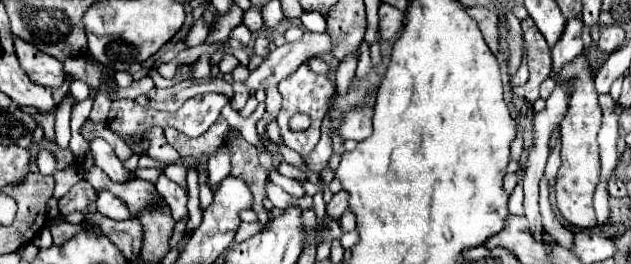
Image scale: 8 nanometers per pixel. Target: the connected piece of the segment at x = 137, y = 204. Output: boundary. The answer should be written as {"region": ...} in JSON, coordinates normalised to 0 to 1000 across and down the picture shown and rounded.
{"region":[[[174,678],[174,708],[152,716],[152,723],[174,723],[174,731],[181,731],[190,761],[197,761],[203,777],[206,814],[212,830],[228,792],[260,777],[254,731],[247,723],[247,701],[241,686],[231,686],[231,678],[203,678],[203,686],[190,686],[190,693]]]}

